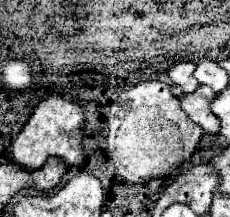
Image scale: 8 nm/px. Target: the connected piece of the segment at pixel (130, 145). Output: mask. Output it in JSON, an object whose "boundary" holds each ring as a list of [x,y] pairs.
{"boundary":[[[141,81],[109,105],[107,149],[117,173],[129,183],[147,183],[169,175],[197,149],[203,129],[181,109],[167,83]]]}

